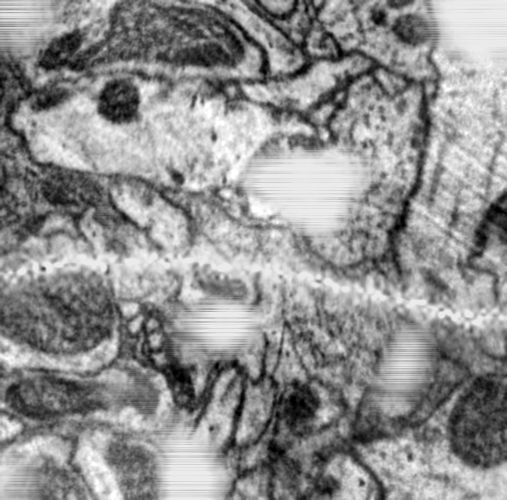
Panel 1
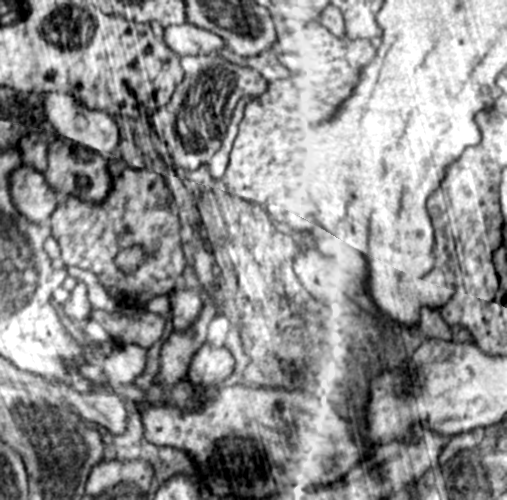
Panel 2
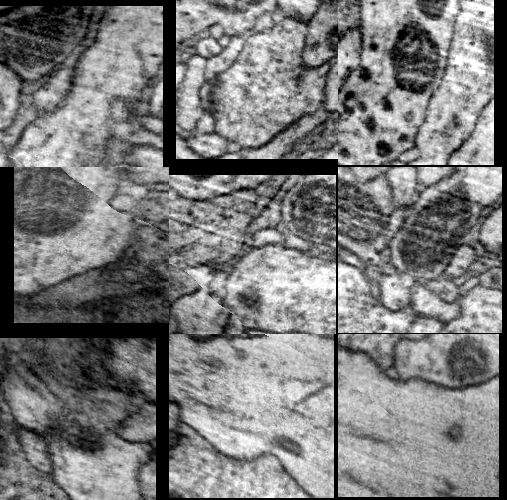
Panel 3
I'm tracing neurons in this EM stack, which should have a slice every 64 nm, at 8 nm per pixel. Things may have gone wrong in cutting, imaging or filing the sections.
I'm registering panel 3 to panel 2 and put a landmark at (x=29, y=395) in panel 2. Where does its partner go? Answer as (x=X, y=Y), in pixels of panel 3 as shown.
(x=90, y=16)

